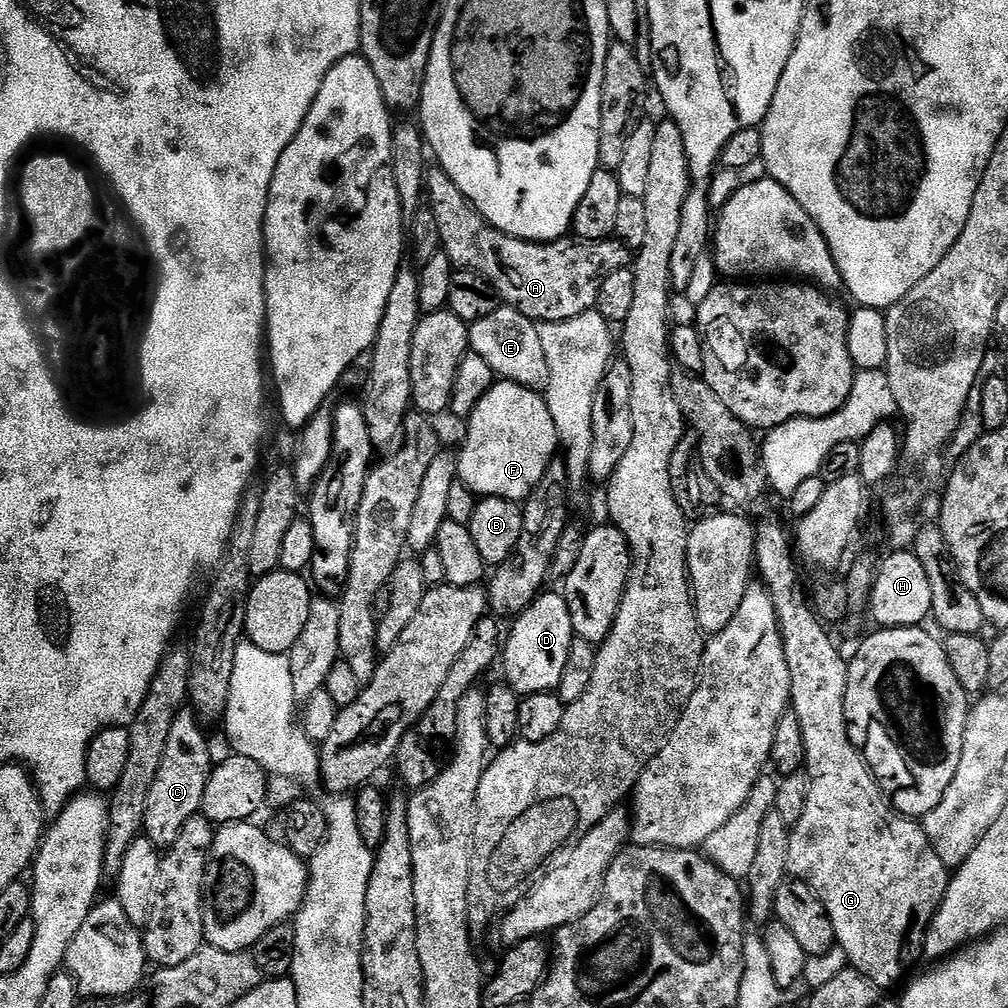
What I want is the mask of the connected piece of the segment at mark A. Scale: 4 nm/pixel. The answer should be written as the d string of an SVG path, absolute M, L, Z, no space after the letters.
M436 166L427 173L424 190L426 204L434 210L434 218L438 221L438 231L442 233L442 250L457 269L477 272L486 278L498 290L501 301L507 307L518 310L526 318L540 324L546 322L566 322L570 318L578 318L578 314L593 311L594 297L600 288L600 281L605 280L614 270L629 267L634 260L633 249L628 248L617 238L607 240L582 240L579 238L533 238L523 240L514 238L502 230L498 230L484 219L481 209L477 208L454 186L454 182L445 174L443 168Z

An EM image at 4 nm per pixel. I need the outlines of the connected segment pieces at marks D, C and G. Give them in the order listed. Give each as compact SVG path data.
M545 591L535 602L511 621L512 629L507 629L502 644L503 679L520 693L521 697L539 692L556 692L562 682L562 672L570 655L574 637L570 610L559 591Z
M185 710L174 718L174 726L170 726L170 739L166 742L166 754L162 754L162 766L158 766L158 778L154 778L154 786L150 786L150 802L146 806L143 835L156 845L157 849L167 850L182 834L182 826L190 822L192 816L200 812L202 794L206 794L206 782L214 767L208 749L209 737L204 734L201 721L195 712Z
M772 512L766 513L760 521L757 519L754 527L755 571L774 602L782 646L786 650L786 666L790 666L790 708L798 714L798 722L802 722L802 742L806 742L804 763L810 782L806 810L788 833L788 871L795 879L806 882L806 886L818 894L822 906L826 906L826 914L830 914L834 926L836 944L846 950L849 965L870 978L876 988L892 990L900 979L905 979L904 967L908 964L912 939L916 935L917 939L932 923L944 900L950 870L942 858L934 854L934 846L930 846L930 838L926 838L923 823L911 816L903 816L892 807L872 775L863 751L850 742L846 726L848 660L836 649L831 634L824 629L827 627L818 619L810 603L809 593L800 585L800 572L796 569L798 560L789 529L787 532L783 522Z

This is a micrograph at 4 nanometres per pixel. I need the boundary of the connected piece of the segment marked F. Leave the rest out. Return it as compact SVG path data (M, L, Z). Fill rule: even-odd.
M509 380L493 383L482 402L467 417L468 437L464 449L458 452L458 478L477 497L497 496L523 502L536 489L552 461L558 456L558 441L554 430L554 418L550 418L548 401L541 393Z

